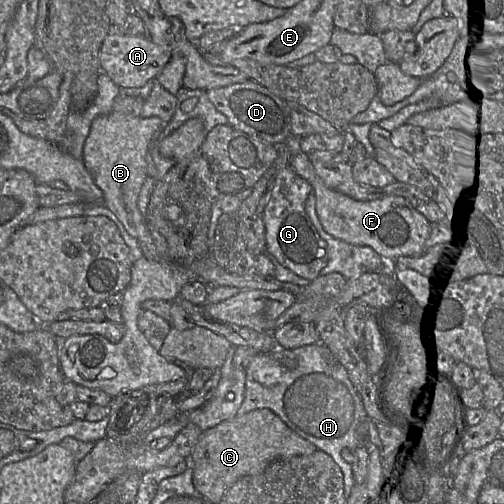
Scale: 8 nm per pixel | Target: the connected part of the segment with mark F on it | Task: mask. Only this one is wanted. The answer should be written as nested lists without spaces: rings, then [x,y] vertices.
[[[303,151],[293,155],[289,165],[312,186],[320,223],[334,238],[353,245],[369,246],[385,261],[394,261],[399,256],[420,256],[424,253],[424,243],[429,237],[430,225],[426,217],[407,199],[389,195],[379,199],[359,201],[330,189],[317,175],[309,155]]]

